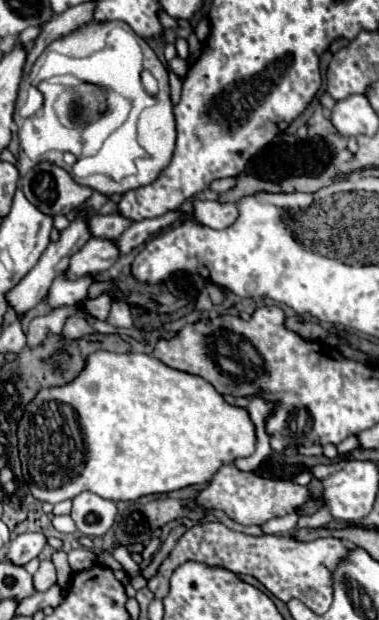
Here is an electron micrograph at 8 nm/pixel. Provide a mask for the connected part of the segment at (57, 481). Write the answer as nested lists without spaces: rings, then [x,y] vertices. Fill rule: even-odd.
[[[97,350],[91,356],[87,356],[85,366],[75,380],[71,380],[65,386],[41,388],[35,394],[35,398],[27,404],[23,418],[17,426],[17,450],[19,450],[19,460],[21,460],[21,474],[31,490],[31,494],[39,502],[57,504],[61,500],[75,498],[79,492],[85,492],[85,490],[95,492],[97,496],[101,496],[105,500],[137,500],[147,494],[167,494],[167,492],[173,492],[173,490],[179,490],[185,486],[207,484],[207,480],[211,480],[211,476],[223,464],[231,464],[235,458],[249,456],[255,450],[255,428],[243,408],[229,406],[223,400],[223,396],[219,392],[215,392],[215,388],[211,388],[211,384],[207,384],[207,380],[203,380],[199,376],[191,376],[187,372],[169,368],[161,360],[155,360],[149,354],[135,354],[135,352],[113,354],[107,350]]]

